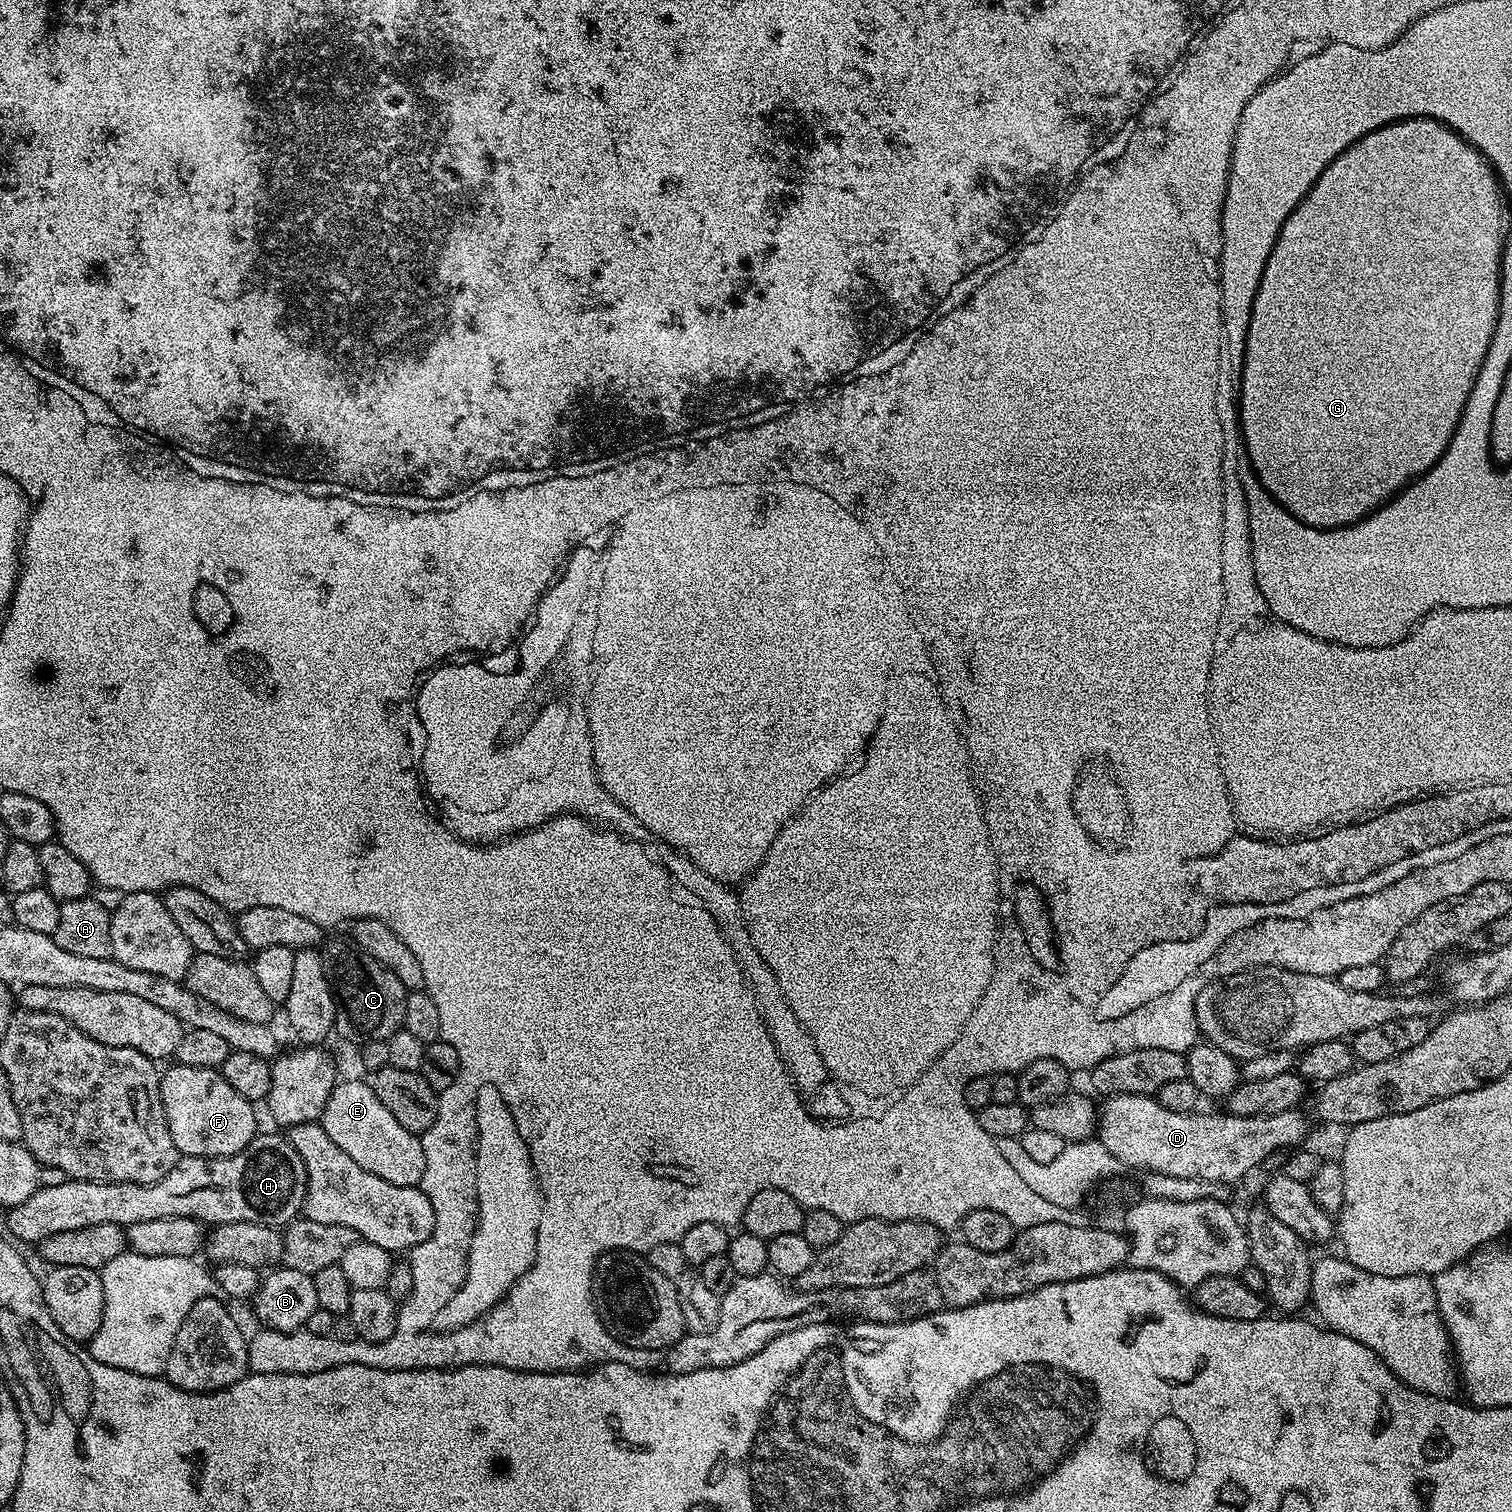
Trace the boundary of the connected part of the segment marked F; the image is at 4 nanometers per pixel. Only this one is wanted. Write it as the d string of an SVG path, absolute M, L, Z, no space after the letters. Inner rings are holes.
M177 1063L171 1067L160 1077L160 1097L180 1156L233 1156L258 1135L253 1101L242 1098L219 1070Z

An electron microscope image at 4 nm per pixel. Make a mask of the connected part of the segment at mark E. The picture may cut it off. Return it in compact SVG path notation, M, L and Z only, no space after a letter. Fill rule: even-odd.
M341 1079L326 1102L322 1123L331 1140L345 1154L350 1154L362 1170L370 1170L370 1174L378 1174L378 1178L386 1178L386 1182L394 1182L394 1186L411 1188L417 1187L424 1177L426 1158L420 1136L394 1119L394 1114L390 1114L378 1094L374 1094L371 1083Z

